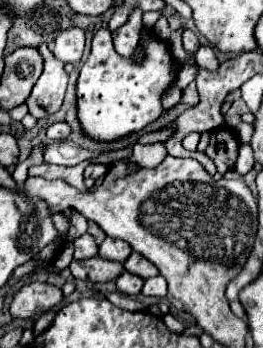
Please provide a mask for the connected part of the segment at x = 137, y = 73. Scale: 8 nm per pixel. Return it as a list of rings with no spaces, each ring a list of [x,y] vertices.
[[[101,28],[91,46],[91,54],[81,68],[77,82],[77,106],[79,122],[83,130],[97,140],[117,140],[131,132],[143,130],[149,122],[157,120],[163,112],[161,94],[175,82],[177,70],[173,68],[173,58],[167,46],[159,38],[151,38],[143,44],[145,60],[141,64],[131,64],[131,60],[121,58],[111,44],[111,32]]]

